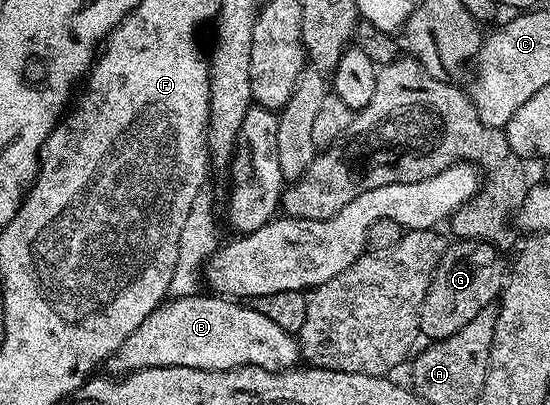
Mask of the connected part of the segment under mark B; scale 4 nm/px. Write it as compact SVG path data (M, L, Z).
M191 295L167 299L130 335L113 358L113 372L125 375L148 367L196 367L197 369L235 369L241 365L255 365L265 369L293 369L300 361L298 338L293 333L276 327L268 315L256 311L249 304L221 295Z

